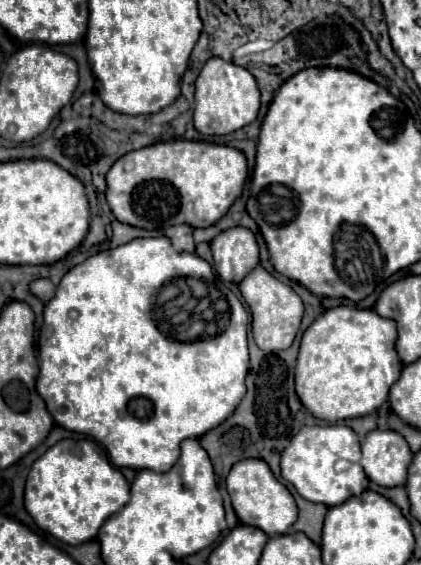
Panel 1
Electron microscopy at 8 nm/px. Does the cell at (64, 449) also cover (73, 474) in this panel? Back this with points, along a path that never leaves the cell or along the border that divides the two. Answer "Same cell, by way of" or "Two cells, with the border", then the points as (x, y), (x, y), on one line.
Same cell, by way of (72, 462)

